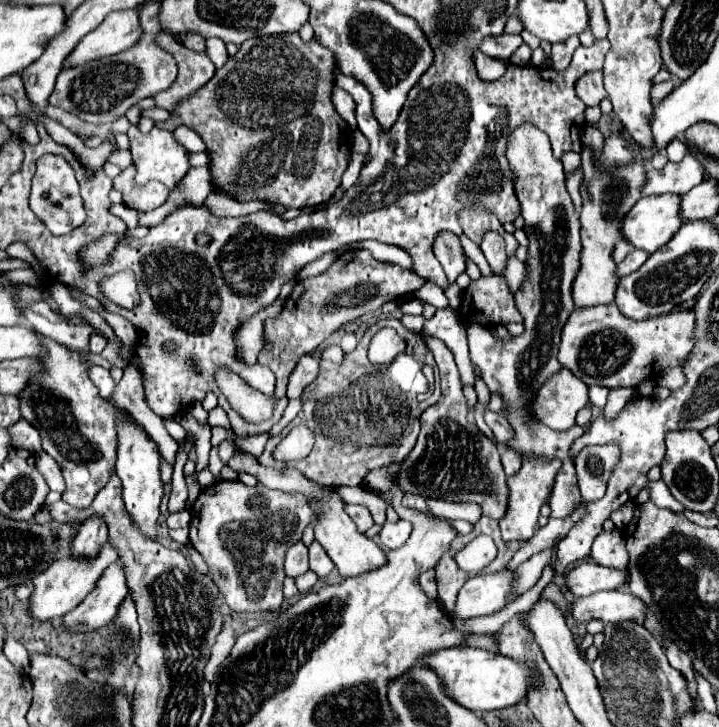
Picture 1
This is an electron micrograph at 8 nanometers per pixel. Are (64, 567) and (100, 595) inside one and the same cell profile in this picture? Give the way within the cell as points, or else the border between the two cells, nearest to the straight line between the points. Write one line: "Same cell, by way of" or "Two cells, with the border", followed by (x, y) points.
Two cells, with the border (62, 617), (81, 604), (87, 597), (87, 594), (95, 588), (97, 580), (103, 575), (103, 572), (113, 562), (118, 561)

